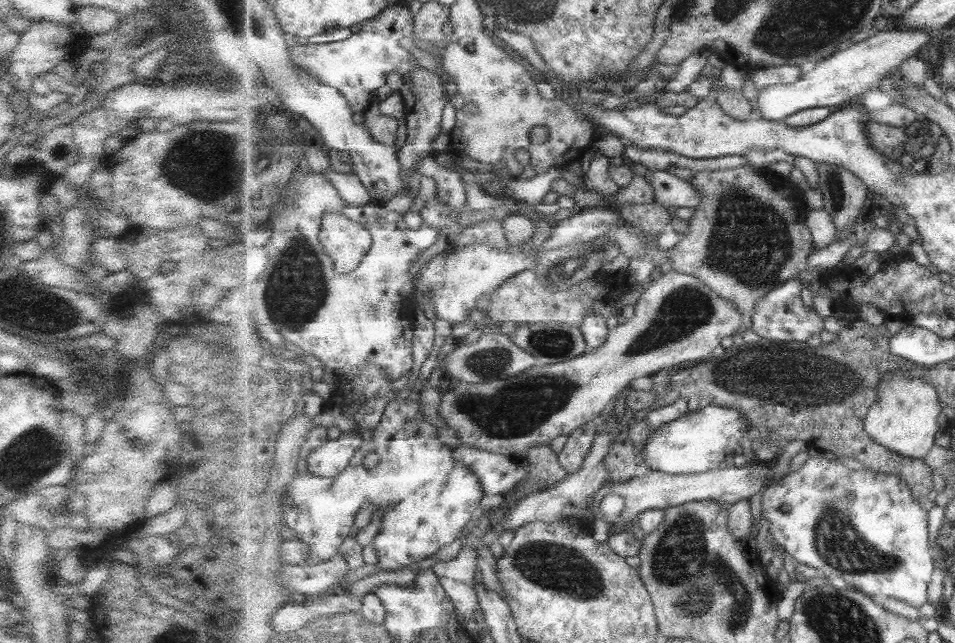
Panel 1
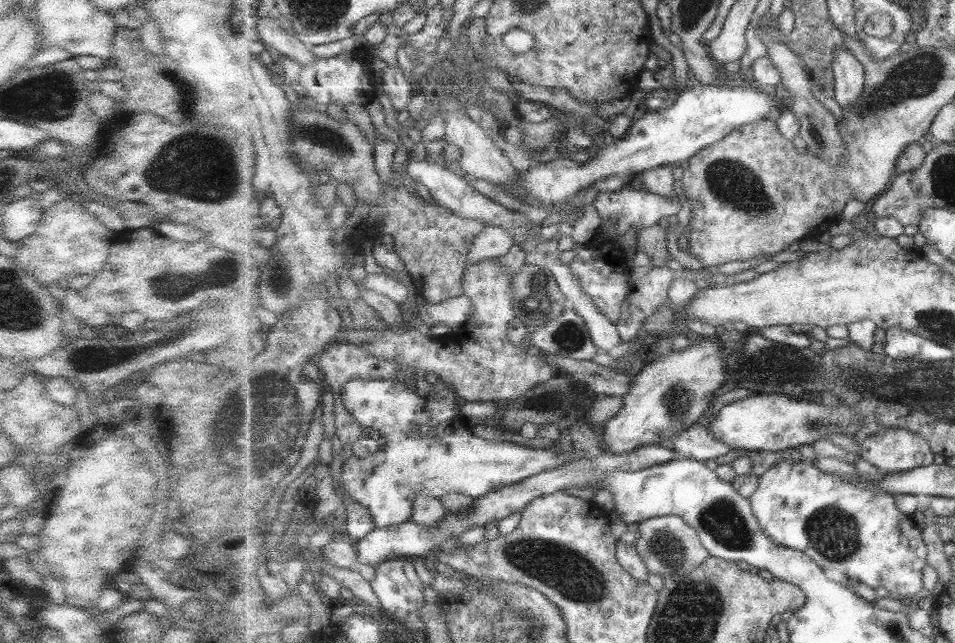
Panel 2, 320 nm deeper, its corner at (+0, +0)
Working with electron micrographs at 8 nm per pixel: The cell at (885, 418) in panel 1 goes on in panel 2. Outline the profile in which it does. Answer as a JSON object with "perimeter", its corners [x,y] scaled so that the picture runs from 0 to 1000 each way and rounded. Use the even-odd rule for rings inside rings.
{"perimeter":[[[941,666],[929,670],[929,673],[920,673],[910,678],[908,684],[899,691],[901,711],[917,726],[923,737],[935,739],[938,736],[951,734],[963,726],[971,726],[977,722],[979,706],[973,697],[971,684],[961,672],[954,669],[943,669]]]}

